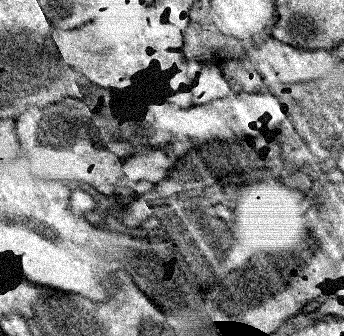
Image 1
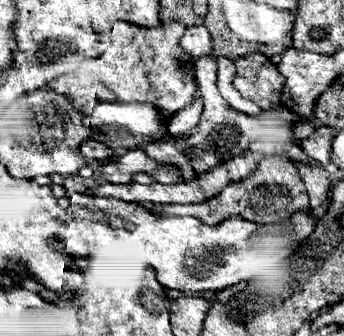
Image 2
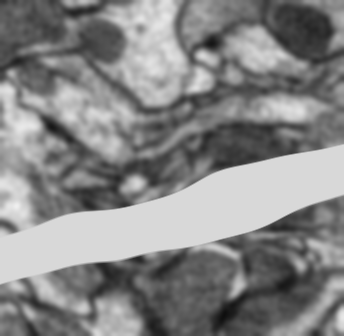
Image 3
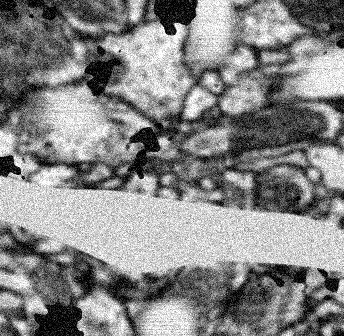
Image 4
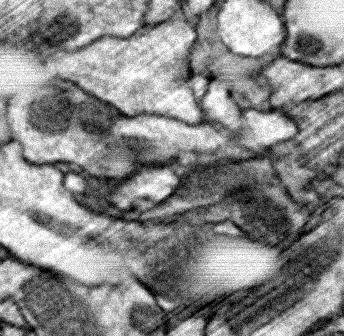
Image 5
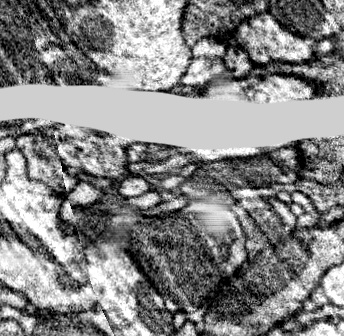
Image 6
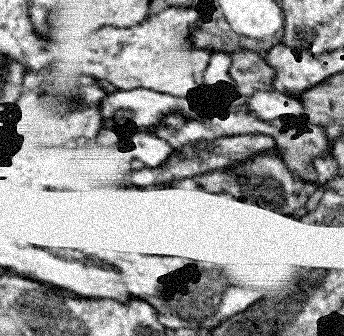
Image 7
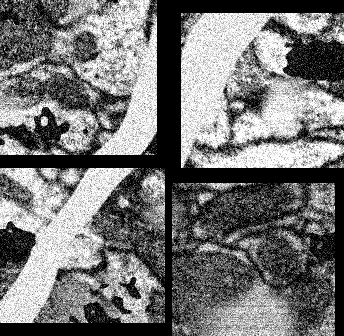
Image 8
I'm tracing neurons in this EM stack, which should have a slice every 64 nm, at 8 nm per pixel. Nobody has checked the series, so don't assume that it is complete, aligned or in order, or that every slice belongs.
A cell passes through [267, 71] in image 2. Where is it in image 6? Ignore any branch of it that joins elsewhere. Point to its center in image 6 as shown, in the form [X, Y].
[237, 62]

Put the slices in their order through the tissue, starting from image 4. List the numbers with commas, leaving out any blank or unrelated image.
4, 3, 6, 8, 1, 5, 7, 2

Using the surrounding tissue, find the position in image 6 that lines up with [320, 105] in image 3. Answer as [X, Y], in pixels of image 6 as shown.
[324, 85]

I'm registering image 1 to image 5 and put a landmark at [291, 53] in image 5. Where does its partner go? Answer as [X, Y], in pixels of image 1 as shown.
[283, 36]

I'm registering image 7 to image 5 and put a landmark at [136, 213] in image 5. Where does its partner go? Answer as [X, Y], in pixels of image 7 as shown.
[135, 176]

